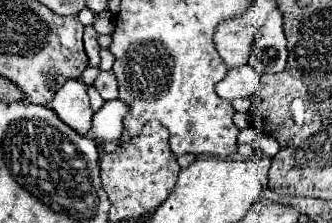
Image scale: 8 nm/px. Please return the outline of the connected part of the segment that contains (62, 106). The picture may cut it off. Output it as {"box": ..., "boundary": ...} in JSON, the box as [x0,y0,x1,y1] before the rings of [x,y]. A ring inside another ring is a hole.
{"box":[51,79,91,135],"boundary":[[[69,79],[65,85],[55,93],[51,101],[51,109],[63,117],[63,121],[73,127],[77,133],[87,135],[91,127],[91,105],[81,79]]]}

